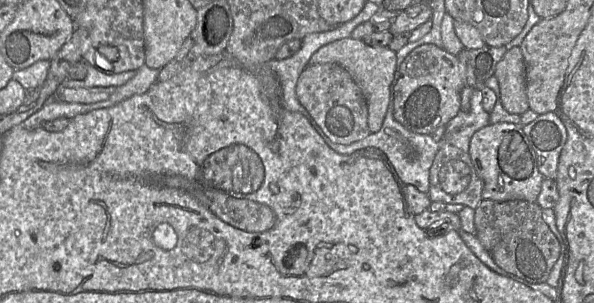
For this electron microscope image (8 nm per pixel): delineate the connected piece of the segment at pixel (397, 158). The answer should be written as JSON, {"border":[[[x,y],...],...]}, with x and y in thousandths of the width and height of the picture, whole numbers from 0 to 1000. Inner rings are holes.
{"border":[[[657,317],[657,353],[646,389],[641,426],[633,439],[623,439],[613,459],[596,469],[589,479],[574,479],[559,469],[547,446],[542,426],[530,406],[527,389],[522,389],[520,396],[529,413],[529,426],[545,462],[545,469],[564,502],[576,512],[589,512],[599,498],[616,488],[633,488],[646,508],[660,558],[665,564],[670,587],[680,611],[695,611],[707,634],[721,637],[724,551],[741,485],[741,469],[732,465],[726,442],[695,439],[668,403],[662,380],[660,317]]]}

